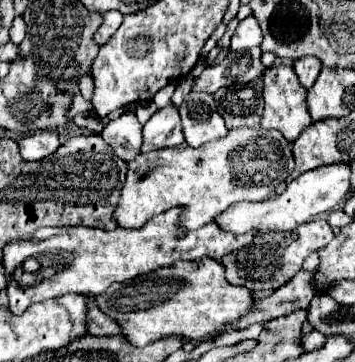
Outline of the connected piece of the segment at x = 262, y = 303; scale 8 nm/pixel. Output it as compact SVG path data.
M298 271L298 275L290 283L280 287L276 293L272 293L270 297L256 299L256 307L252 307L252 311L248 311L248 315L244 315L240 323L232 323L228 331L240 331L252 323L266 323L280 315L288 315L298 309L306 309L312 297L314 297L312 273Z

